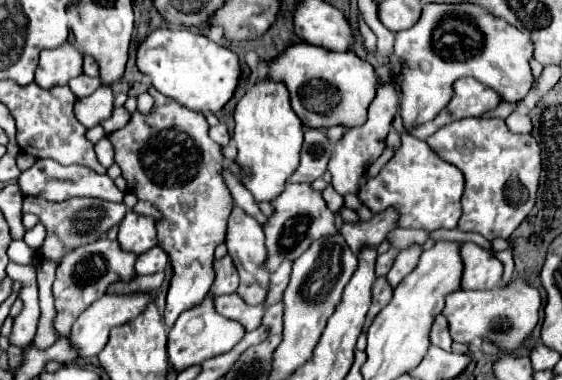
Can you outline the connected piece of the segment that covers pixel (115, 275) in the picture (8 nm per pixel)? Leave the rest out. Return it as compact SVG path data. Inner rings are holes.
M99 238L97 242L81 246L73 250L71 254L67 254L63 262L57 266L57 278L53 284L53 296L55 296L55 306L57 306L57 318L55 318L57 332L67 338L77 316L95 300L99 300L107 292L111 282L133 280L135 260L137 260L137 254L121 250L119 242L109 240L109 238Z

